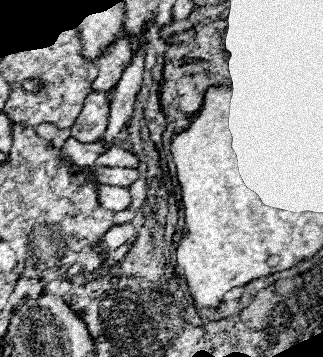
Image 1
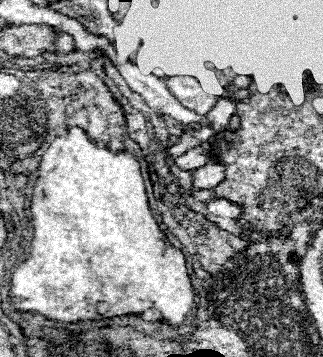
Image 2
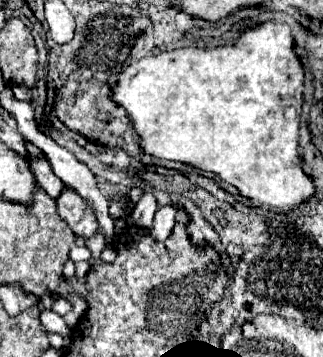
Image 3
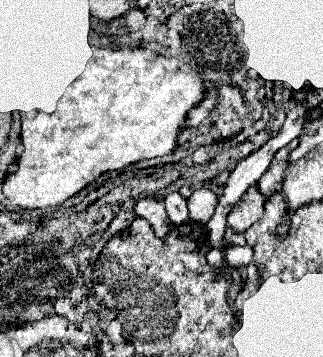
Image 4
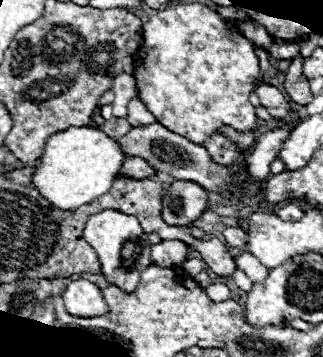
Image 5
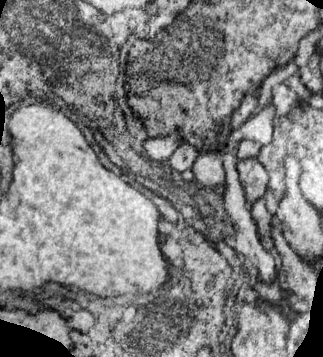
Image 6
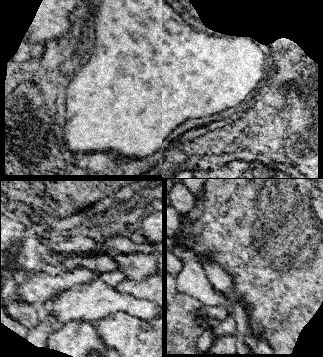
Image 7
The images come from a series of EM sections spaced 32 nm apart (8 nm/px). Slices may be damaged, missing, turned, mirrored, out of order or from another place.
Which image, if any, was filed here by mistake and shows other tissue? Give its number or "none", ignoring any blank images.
5

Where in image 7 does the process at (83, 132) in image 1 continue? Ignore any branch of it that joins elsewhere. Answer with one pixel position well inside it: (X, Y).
(137, 266)

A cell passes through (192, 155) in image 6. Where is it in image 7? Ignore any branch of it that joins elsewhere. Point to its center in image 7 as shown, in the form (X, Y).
(182, 198)

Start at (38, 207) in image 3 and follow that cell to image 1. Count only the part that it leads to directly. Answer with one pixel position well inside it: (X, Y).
(52, 53)

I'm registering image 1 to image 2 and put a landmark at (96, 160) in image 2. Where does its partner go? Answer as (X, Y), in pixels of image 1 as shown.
(209, 131)

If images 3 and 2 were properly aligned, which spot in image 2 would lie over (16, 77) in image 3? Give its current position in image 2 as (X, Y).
(51, 39)

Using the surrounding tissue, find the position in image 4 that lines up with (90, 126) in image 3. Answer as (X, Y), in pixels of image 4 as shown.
(232, 126)

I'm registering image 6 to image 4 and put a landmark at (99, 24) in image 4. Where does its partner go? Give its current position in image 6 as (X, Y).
(53, 305)

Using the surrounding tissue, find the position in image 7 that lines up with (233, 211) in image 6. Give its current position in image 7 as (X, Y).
(112, 242)

